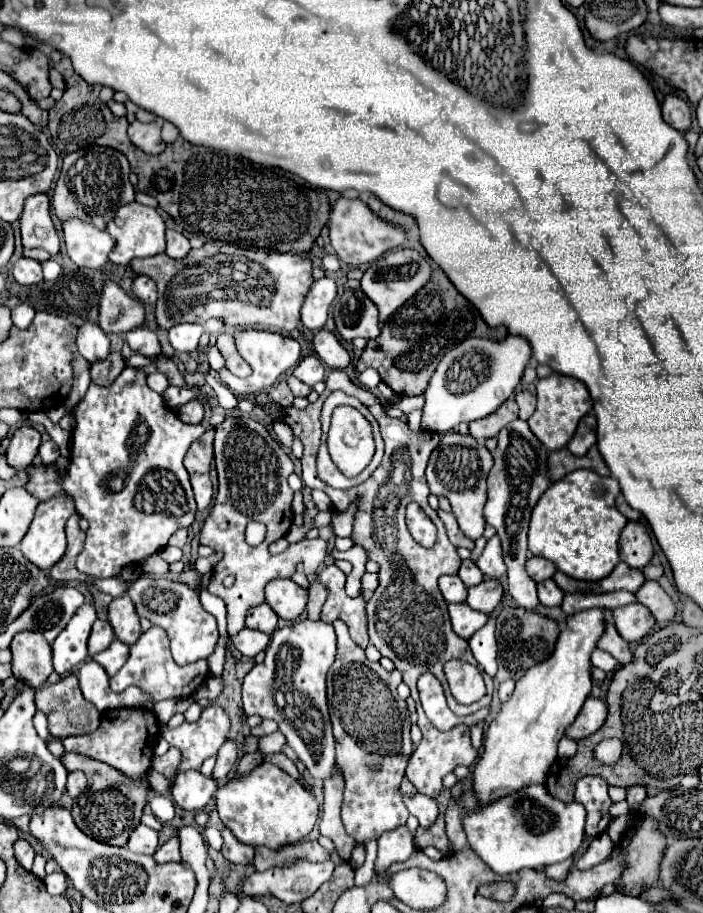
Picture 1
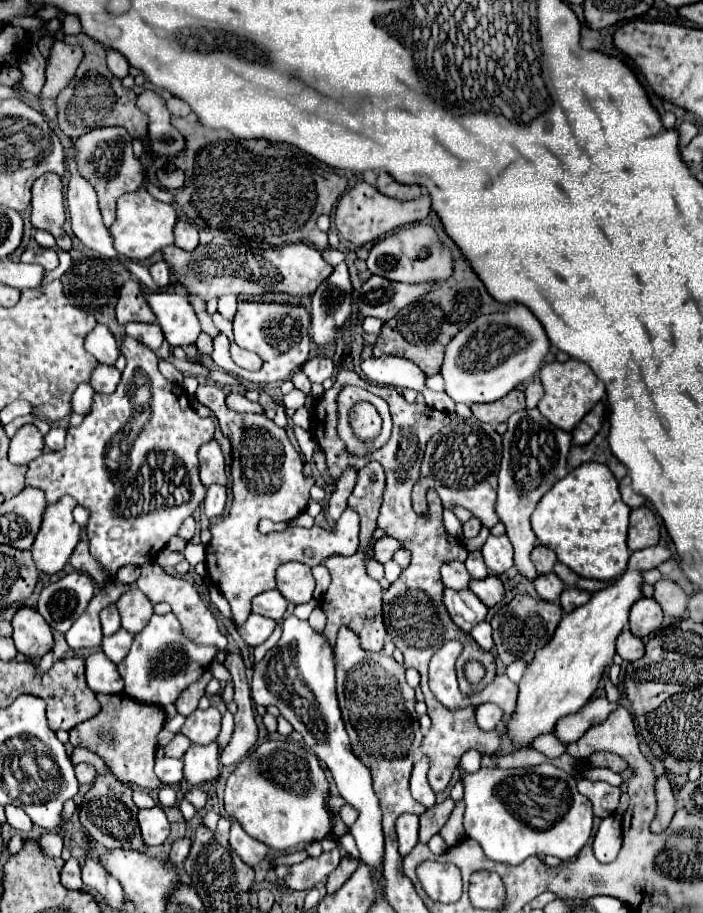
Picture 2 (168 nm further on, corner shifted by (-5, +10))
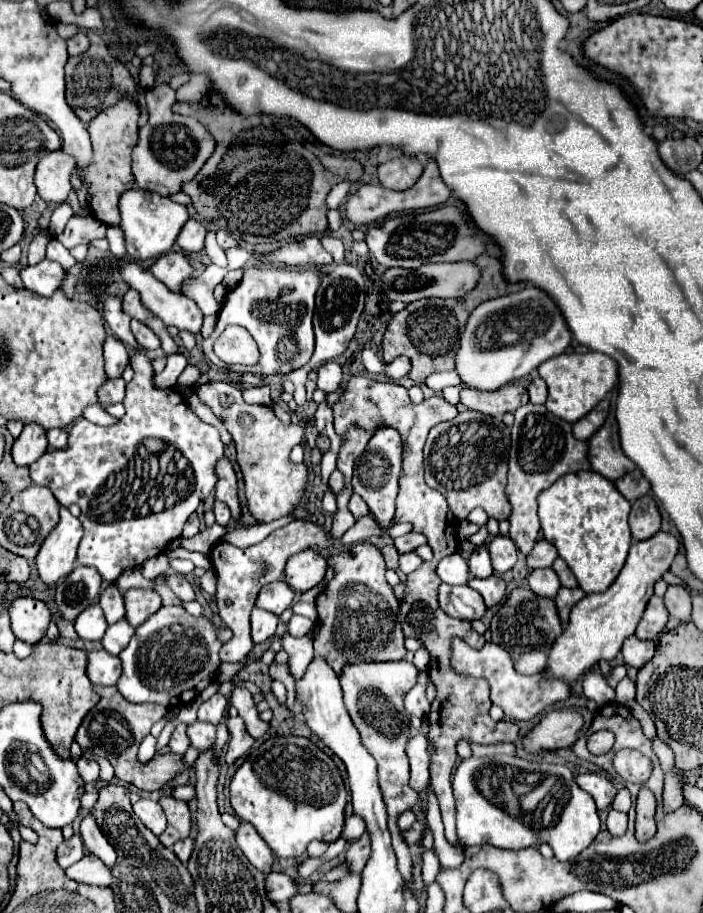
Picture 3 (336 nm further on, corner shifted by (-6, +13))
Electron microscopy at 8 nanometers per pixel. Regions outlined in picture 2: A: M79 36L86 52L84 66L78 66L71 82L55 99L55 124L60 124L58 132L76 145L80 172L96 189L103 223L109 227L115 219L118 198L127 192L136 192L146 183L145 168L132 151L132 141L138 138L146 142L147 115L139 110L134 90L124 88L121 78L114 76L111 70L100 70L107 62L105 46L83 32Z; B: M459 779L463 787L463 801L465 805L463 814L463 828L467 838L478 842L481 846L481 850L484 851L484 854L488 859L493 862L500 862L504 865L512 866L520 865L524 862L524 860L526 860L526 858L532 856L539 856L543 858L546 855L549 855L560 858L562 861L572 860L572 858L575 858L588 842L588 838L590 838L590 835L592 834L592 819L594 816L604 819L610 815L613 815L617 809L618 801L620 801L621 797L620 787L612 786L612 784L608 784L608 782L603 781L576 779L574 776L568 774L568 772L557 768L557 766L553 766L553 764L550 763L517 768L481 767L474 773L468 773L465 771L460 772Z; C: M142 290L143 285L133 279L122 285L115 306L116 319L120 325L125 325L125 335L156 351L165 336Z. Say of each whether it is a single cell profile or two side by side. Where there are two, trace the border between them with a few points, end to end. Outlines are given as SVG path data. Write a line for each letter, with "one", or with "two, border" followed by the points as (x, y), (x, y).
A: two, border (133, 137), (121, 125), (109, 125), (91, 129), (73, 141)
B: two, border (577, 779), (576, 788), (588, 799), (592, 806), (592, 812), (595, 815)
C: two, border (156, 323), (129, 322), (124, 324)

